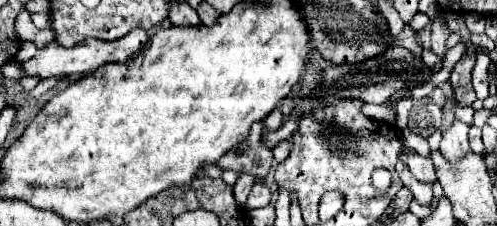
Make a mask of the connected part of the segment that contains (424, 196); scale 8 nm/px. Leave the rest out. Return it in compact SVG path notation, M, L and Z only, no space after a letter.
M397 163L397 173L399 173L399 177L401 177L401 181L413 191L413 195L415 195L415 199L421 203L421 205L427 205L427 203L431 203L433 201L433 191L431 191L431 185L429 183L421 183L421 181L417 181L411 173L409 173L409 169L405 167L405 163Z

